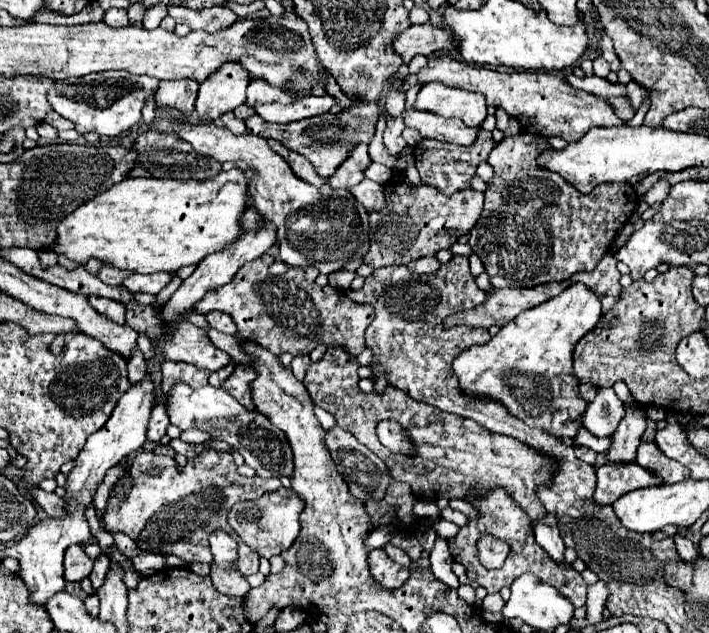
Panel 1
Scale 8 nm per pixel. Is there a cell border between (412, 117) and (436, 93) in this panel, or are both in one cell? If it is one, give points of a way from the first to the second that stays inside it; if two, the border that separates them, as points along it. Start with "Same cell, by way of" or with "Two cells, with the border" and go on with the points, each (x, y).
Two cells, with the border (414, 107), (422, 109), (422, 112), (436, 113), (438, 116), (458, 117), (458, 120), (461, 120), (465, 125), (478, 128)

